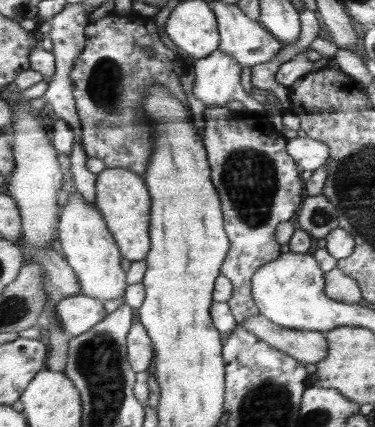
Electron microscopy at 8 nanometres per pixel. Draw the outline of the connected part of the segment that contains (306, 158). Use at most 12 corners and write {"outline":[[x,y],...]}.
{"outline":[[297,136],[287,153],[304,171],[313,173],[330,157],[330,146]]}

